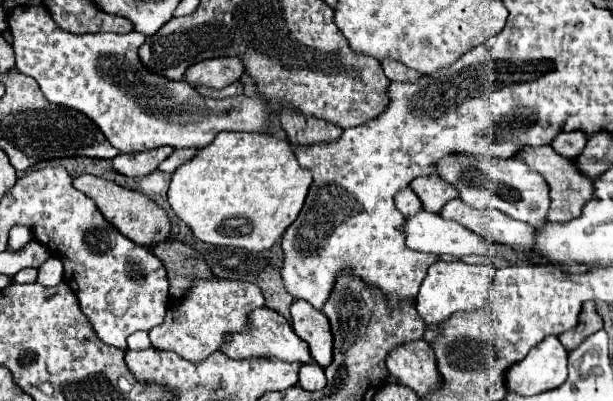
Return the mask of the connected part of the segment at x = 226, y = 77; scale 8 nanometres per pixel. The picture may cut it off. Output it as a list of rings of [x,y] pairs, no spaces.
[[[212,58],[192,64],[184,74],[184,82],[194,88],[208,86],[220,90],[240,80],[240,76],[242,76],[242,62],[238,58]]]

